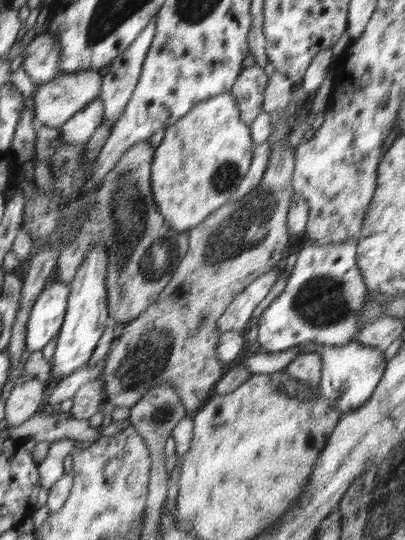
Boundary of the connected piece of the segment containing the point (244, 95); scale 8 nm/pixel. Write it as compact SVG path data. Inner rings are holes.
M261 66L242 69L234 81L230 94L234 96L241 119L250 124L263 110L263 94L269 77Z

